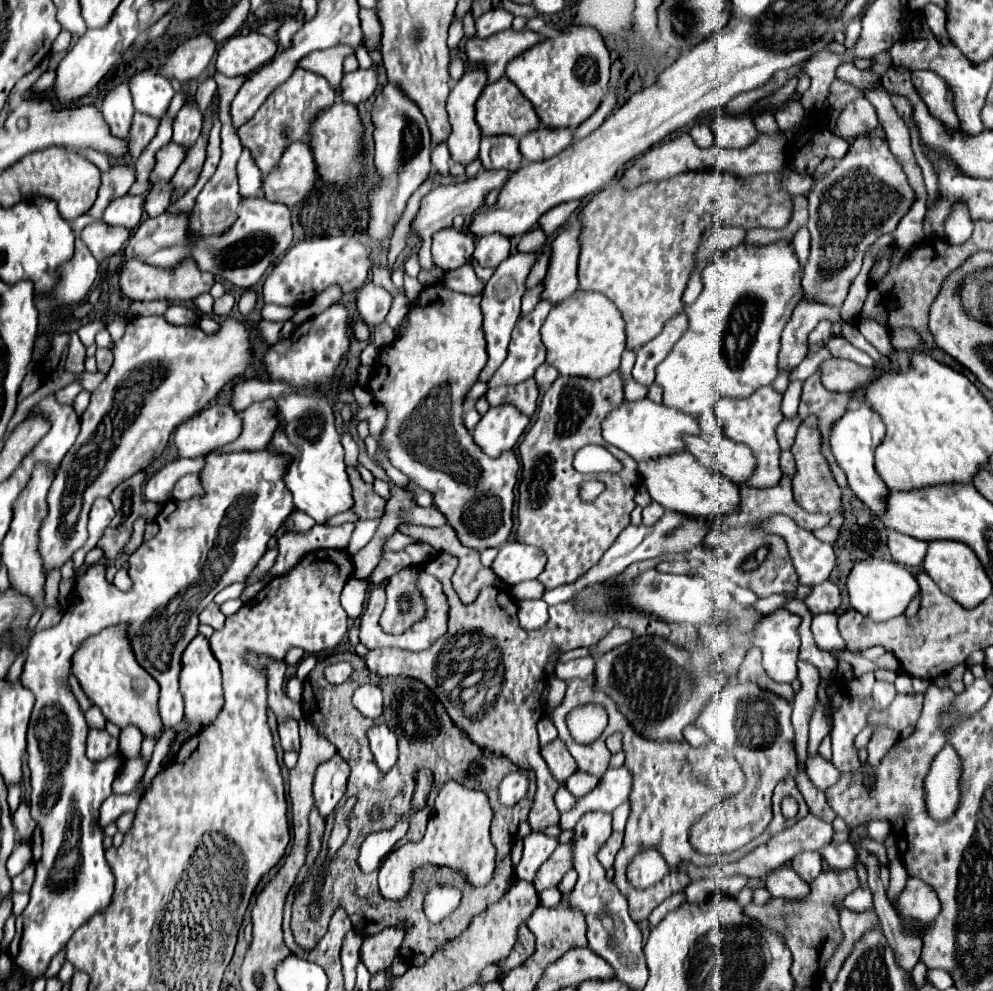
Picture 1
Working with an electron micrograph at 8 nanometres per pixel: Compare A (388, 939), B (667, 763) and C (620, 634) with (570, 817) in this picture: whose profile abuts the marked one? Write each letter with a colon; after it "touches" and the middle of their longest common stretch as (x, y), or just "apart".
A: apart
B: touches (632, 779)
C: apart

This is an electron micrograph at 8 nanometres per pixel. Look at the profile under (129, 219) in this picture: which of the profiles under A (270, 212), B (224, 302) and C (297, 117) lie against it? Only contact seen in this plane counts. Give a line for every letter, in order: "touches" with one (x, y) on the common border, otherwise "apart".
A: touches (138, 224)
B: apart
C: apart

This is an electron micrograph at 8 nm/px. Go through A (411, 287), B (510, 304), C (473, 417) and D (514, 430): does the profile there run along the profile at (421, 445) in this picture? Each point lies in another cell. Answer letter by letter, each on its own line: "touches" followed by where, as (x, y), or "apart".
A: touches (418, 294)
B: touches (483, 336)
C: touches (462, 418)
D: touches (485, 451)

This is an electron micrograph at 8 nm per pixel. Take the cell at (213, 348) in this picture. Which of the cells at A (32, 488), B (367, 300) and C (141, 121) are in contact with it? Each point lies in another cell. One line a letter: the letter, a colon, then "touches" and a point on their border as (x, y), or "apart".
A: touches (40, 524)
B: apart
C: apart

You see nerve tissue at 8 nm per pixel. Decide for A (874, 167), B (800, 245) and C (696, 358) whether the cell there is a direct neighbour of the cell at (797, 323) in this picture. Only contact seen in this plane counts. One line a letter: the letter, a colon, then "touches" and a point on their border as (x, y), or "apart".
A: touches (821, 301)
B: apart
C: touches (782, 332)

